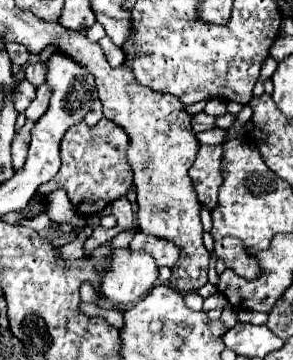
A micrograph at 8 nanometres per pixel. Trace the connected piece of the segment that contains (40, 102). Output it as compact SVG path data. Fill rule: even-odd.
M47 85L37 87L37 95L35 95L35 99L31 101L31 105L25 109L25 117L27 117L29 121L37 121L37 119L47 111L49 97L51 97L51 89L49 89Z

